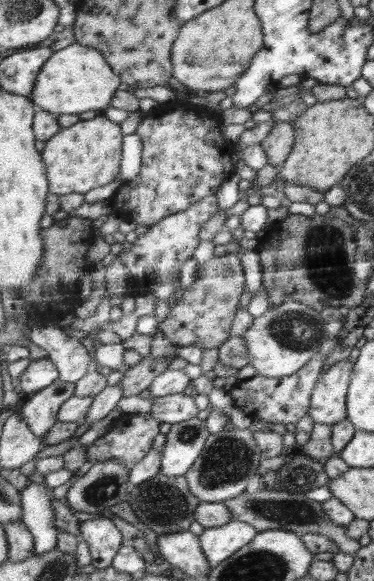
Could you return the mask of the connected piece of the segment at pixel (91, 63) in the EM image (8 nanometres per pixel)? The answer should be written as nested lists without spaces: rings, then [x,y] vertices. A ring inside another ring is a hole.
[[[74,42],[55,51],[55,55],[40,73],[36,90],[32,92],[31,98],[41,109],[58,114],[79,115],[82,112],[110,107],[117,92],[125,85],[104,52],[99,48]]]

